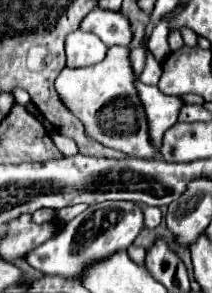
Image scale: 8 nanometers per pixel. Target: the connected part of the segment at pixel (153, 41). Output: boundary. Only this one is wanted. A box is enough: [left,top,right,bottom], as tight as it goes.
[148,21,172,63]

